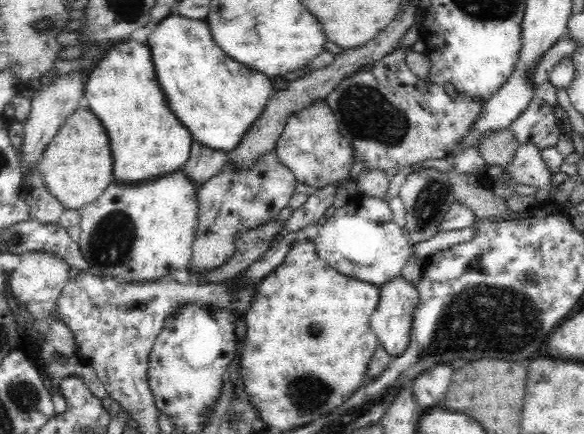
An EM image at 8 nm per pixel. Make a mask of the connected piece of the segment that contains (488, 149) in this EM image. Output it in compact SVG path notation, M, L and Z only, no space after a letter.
M500 129L495 133L488 133L478 145L478 153L488 165L508 165L518 149L520 142L512 130Z

